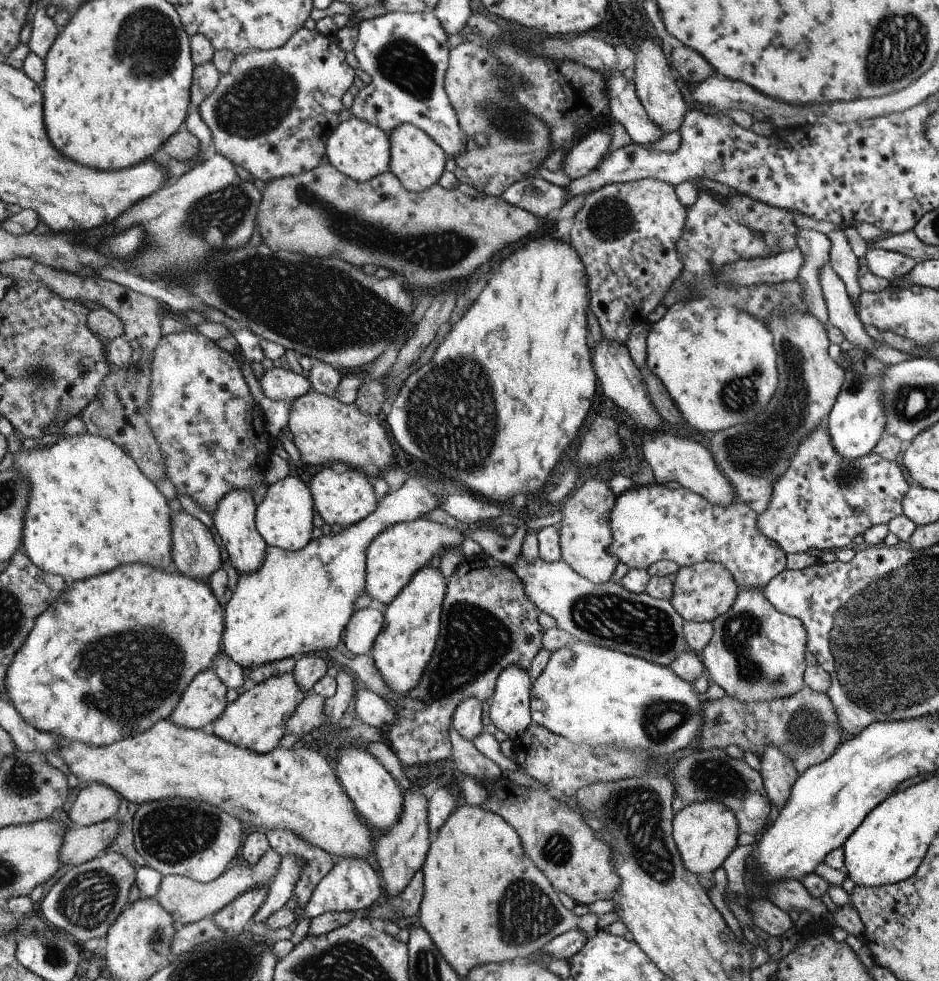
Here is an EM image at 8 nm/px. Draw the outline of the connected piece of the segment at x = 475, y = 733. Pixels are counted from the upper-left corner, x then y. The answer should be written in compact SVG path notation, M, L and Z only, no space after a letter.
M476 698L464 700L452 716L453 730L456 730L465 740L474 741L483 734L482 705L482 702Z

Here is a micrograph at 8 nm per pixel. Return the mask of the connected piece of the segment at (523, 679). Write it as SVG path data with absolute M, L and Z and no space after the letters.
M507 667L495 685L488 712L494 726L515 742L531 726L531 681L528 671Z

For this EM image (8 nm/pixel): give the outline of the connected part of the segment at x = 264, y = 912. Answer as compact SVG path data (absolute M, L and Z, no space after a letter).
M293 853L281 856L280 869L269 886L266 901L254 916L254 922L266 921L274 912L280 911L285 906L290 900L290 894L294 893L304 868L305 861L301 857Z

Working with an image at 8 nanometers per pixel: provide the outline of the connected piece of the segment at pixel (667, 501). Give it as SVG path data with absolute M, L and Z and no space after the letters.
M633 485L617 496L610 514L613 533L611 554L630 569L647 570L652 564L670 560L678 567L696 563L722 564L740 589L764 590L786 569L787 555L758 529L758 514L745 503L711 504L690 490L670 490L662 485Z

